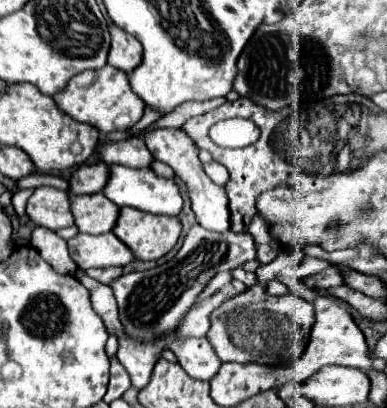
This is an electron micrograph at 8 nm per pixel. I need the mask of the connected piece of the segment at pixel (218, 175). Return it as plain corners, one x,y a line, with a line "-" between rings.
211,162
211,164
205,164
205,172
207,176
217,184
217,186
225,186
229,182
229,172
217,164
217,162

